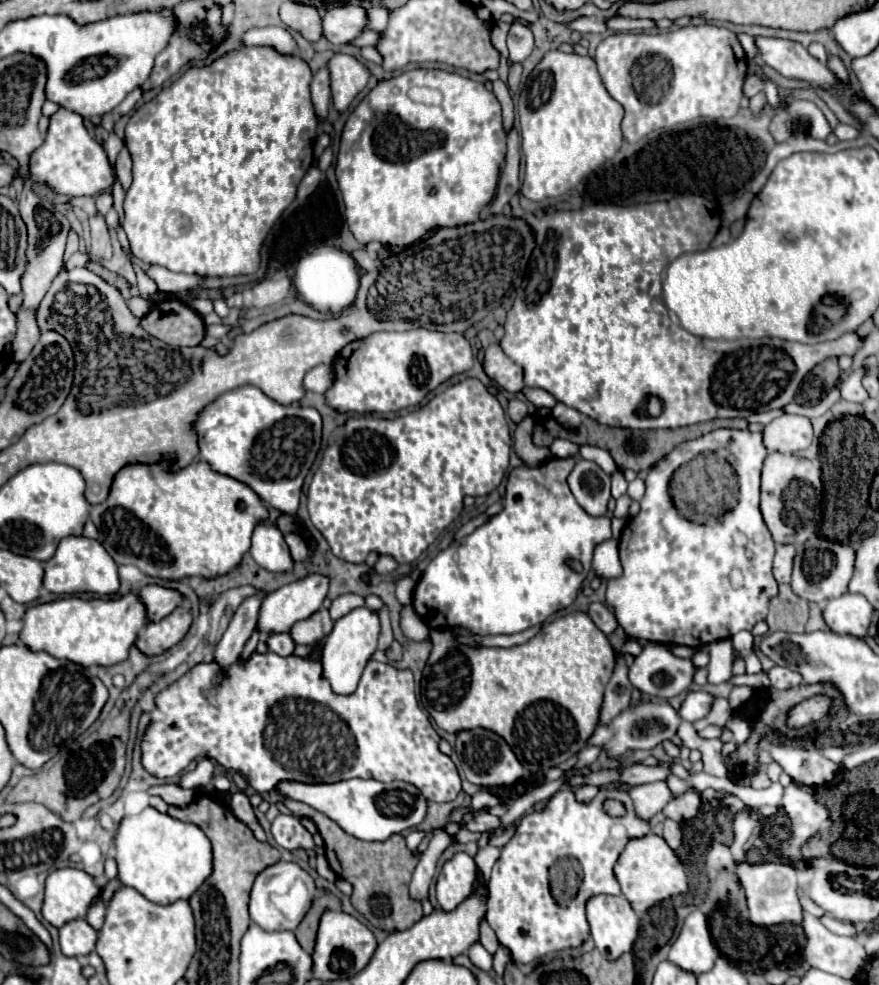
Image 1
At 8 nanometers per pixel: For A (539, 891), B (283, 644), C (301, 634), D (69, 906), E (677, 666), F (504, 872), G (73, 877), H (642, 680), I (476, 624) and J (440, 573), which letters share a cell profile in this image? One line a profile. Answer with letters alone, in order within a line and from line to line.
A F
B
C
D G
E H
I J

